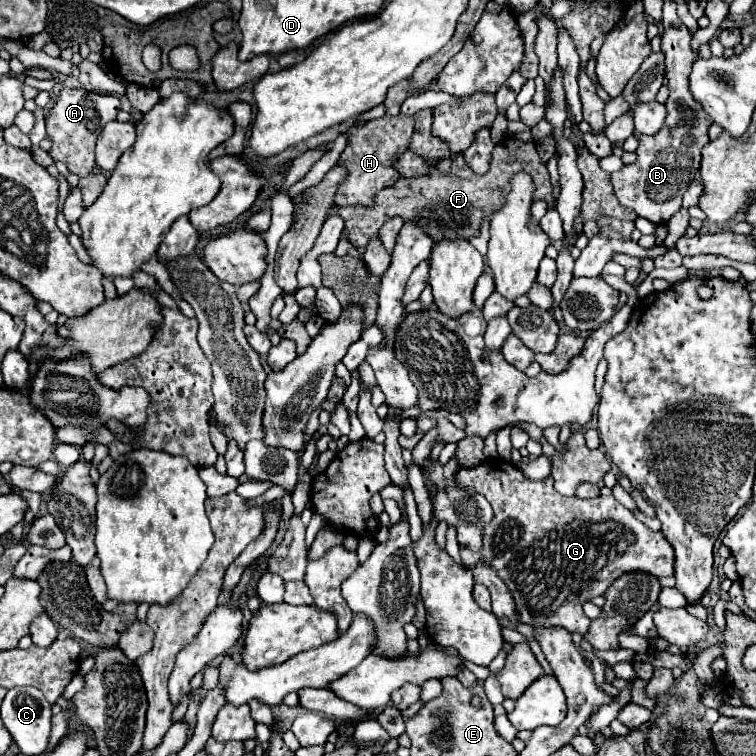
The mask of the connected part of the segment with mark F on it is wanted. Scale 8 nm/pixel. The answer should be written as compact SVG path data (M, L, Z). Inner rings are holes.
M508 138L504 144L498 144L492 154L490 170L484 176L474 174L462 156L452 158L450 172L440 172L438 168L430 168L428 174L418 178L400 178L394 186L382 190L374 198L374 206L336 206L334 210L328 210L328 216L340 216L344 220L344 230L348 232L348 242L352 246L366 246L374 234L378 234L380 226L392 218L402 216L406 222L418 222L418 226L424 226L424 230L434 238L434 242L440 242L444 238L448 240L470 240L478 234L482 218L490 218L490 214L502 206L508 190L510 190L510 178L514 172L528 172L536 184L534 200L542 198L552 206L552 184L546 166L538 158L536 144L526 146L524 142L518 142L514 138Z

